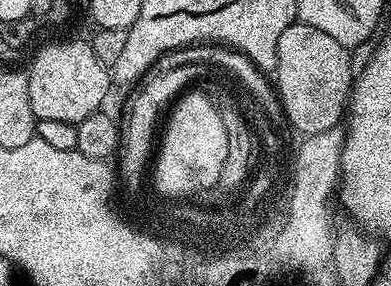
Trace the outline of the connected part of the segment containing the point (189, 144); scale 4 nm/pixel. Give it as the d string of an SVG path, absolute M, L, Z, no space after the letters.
M187 92L174 102L167 130L162 130L157 145L163 157L157 153L153 157L159 164L159 189L163 189L163 193L191 193L191 189L210 187L211 181L219 178L219 165L223 165L223 156L227 154L227 141L225 127L219 125L218 107L215 101L208 103L203 97L191 97Z

